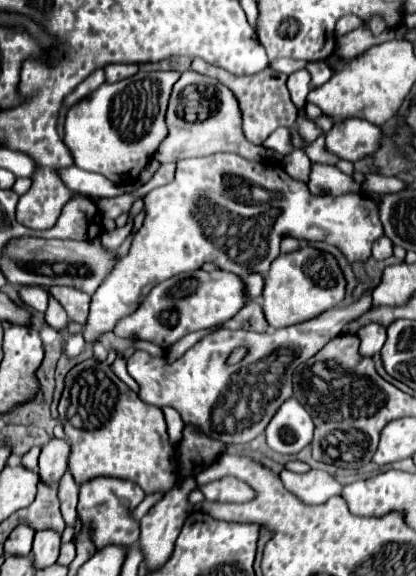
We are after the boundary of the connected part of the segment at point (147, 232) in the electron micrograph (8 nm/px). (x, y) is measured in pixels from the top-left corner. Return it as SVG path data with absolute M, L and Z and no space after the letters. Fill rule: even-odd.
M218 152L204 158L188 158L180 160L176 164L176 176L170 184L160 186L152 190L146 196L146 218L142 228L136 232L130 252L126 258L122 258L116 268L106 276L104 284L92 294L90 302L90 314L84 328L84 340L86 344L94 344L102 338L102 334L112 332L116 322L124 316L132 314L142 300L148 296L148 292L182 272L198 270L204 262L214 262L220 270L234 272L238 276L248 276L246 270L260 270L258 274L266 274L272 260L280 254L280 240L284 236L296 236L308 240L306 234L326 234L322 240L328 244L338 246L344 256L350 262L366 260L370 258L372 242L378 240L378 236L384 234L382 224L378 220L378 208L376 204L362 194L344 194L344 196L314 196L310 194L308 186L304 182L292 180L284 168L278 162L252 162L238 154L226 154ZM244 184L258 186L268 192L268 202L256 202L252 194L232 194L234 188L244 188Z

